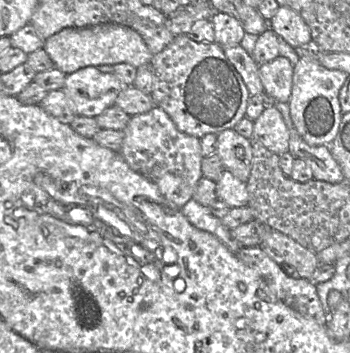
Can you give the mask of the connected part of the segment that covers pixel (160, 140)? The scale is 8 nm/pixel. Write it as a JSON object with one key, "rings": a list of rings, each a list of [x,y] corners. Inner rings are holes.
{"rings":[[[156,106],[147,113],[131,116],[122,131],[124,139],[119,152],[129,167],[153,182],[166,200],[182,208],[192,198],[203,176],[200,138],[179,131],[169,116]]]}

